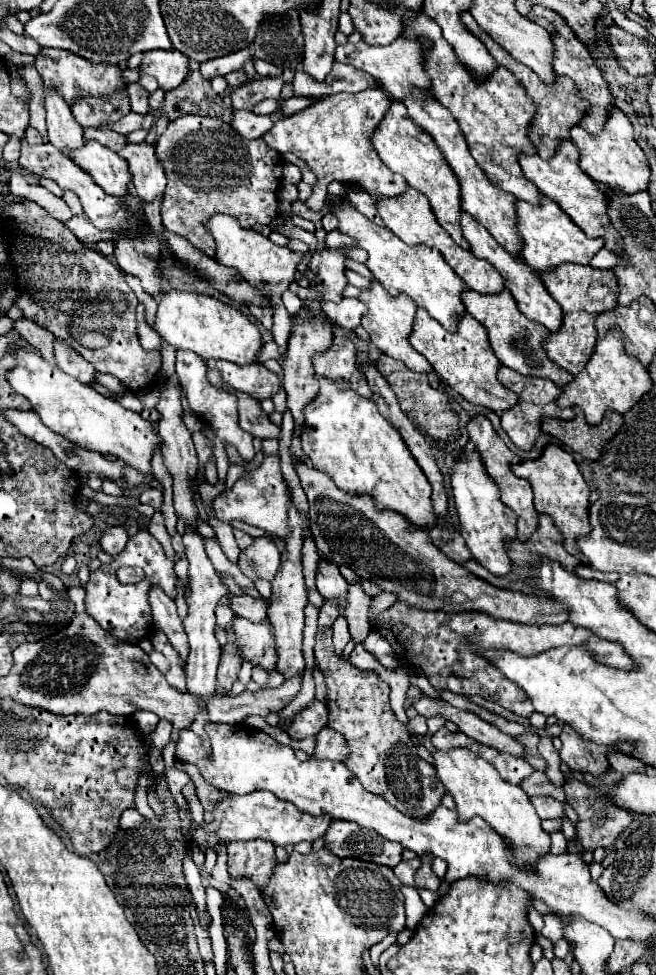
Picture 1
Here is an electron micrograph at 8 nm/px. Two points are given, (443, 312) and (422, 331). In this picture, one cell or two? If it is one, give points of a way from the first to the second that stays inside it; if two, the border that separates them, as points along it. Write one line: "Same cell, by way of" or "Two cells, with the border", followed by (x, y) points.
Two cells, with the border (418, 306), (424, 307), (433, 319), (436, 319), (447, 331), (452, 332), (456, 330), (458, 316), (466, 312)

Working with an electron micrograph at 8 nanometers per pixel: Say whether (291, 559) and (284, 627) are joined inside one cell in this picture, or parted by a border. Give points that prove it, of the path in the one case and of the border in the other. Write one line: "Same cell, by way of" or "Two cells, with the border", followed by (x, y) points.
Same cell, by way of (295, 591), (278, 616)

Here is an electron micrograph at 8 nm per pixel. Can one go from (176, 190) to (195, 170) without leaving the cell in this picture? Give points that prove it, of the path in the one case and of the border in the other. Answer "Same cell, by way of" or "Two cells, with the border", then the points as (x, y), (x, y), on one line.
Same cell, by way of (183, 179)

